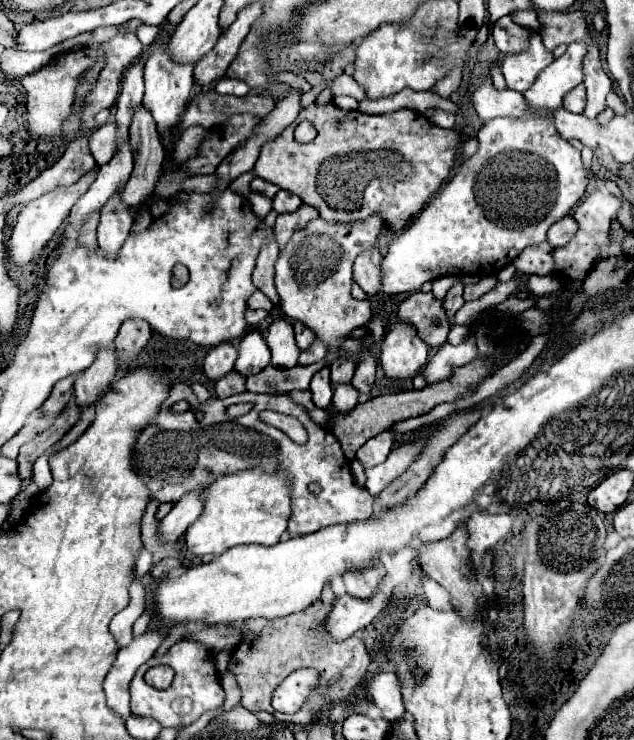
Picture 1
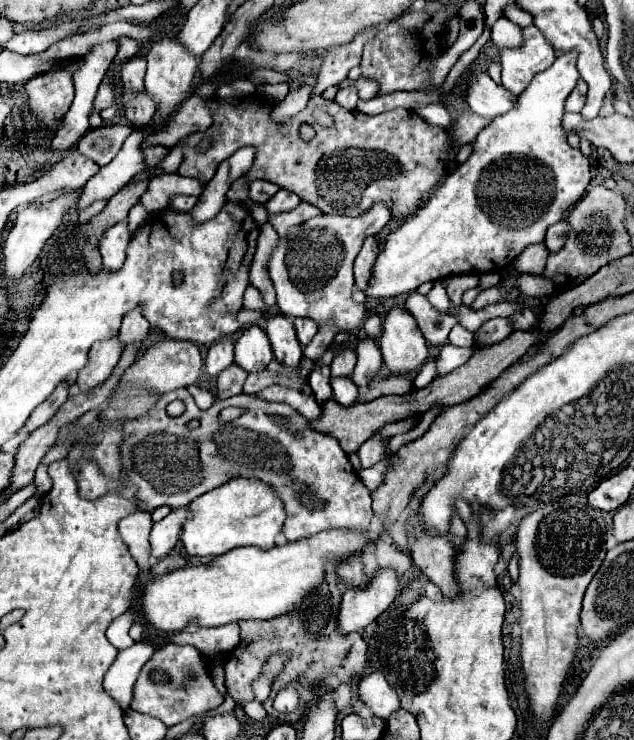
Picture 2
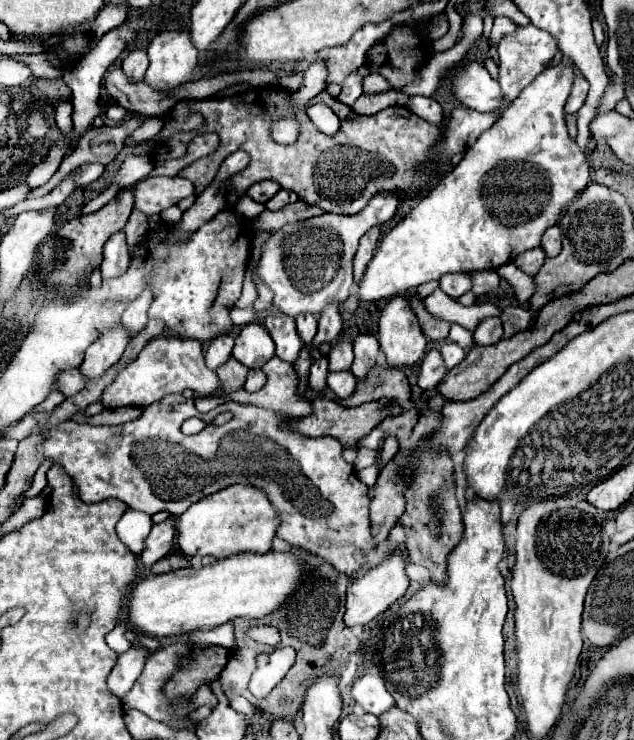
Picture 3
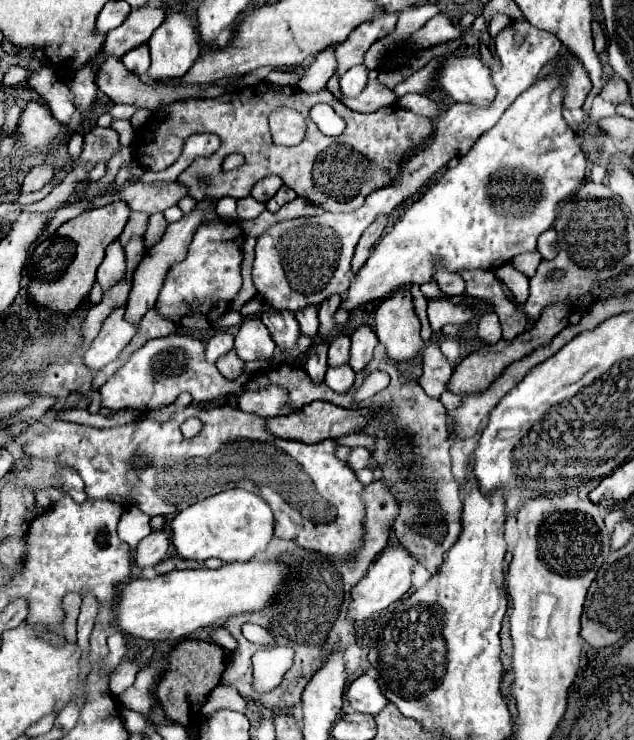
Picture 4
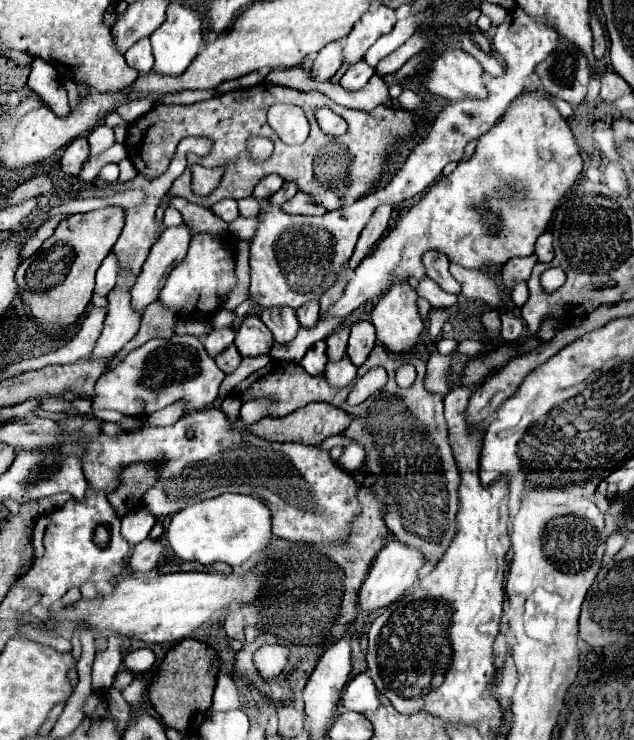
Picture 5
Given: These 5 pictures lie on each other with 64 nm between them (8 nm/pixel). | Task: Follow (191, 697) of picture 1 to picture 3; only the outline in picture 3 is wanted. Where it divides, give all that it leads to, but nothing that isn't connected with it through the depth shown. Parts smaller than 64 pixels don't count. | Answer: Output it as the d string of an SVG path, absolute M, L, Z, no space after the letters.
M170 644L170 646L162 648L162 650L152 652L152 654L148 656L146 664L144 664L144 670L142 670L140 678L136 680L136 684L132 686L132 690L122 698L124 706L126 706L126 708L136 708L136 710L144 712L146 716L150 716L150 718L154 718L154 720L160 720L160 722L182 720L182 718L186 718L192 710L196 710L198 706L204 706L204 704L208 704L208 706L216 706L218 700L216 700L214 692L212 692L208 686L202 686L202 688L196 692L196 696L192 696L192 700L170 702L170 700L164 698L164 694L162 694L162 686L164 686L164 682L172 676L172 672L178 668L178 660L180 660L180 656L188 654L190 650L192 650L192 648L190 648L188 644Z

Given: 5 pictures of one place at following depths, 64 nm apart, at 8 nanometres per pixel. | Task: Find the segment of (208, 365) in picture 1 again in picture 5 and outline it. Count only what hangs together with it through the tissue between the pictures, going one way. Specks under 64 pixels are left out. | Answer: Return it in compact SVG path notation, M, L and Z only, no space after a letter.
M214 328L204 338L204 346L210 356L220 354L232 342L234 342L234 332L230 328Z

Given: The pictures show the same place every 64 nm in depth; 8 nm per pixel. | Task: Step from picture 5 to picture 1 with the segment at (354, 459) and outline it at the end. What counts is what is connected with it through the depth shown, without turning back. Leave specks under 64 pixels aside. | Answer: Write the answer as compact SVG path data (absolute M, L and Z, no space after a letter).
M386 430L386 432L380 432L378 436L370 438L356 452L356 458L362 462L364 468L372 468L372 466L384 462L386 456L392 452L392 448L394 448L394 434L390 430Z

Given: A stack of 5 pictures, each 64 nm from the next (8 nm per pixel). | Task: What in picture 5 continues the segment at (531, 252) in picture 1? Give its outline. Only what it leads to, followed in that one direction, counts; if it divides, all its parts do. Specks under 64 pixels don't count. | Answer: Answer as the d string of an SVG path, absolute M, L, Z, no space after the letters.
M526 256L526 258L512 258L502 266L502 284L504 284L504 304L510 300L512 286L516 282L526 282L530 278L530 272L536 264L536 256Z

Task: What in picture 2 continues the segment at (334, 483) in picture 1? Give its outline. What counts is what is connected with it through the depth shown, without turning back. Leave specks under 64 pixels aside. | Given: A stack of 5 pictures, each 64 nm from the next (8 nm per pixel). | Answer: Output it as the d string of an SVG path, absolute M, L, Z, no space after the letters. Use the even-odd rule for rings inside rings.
M184 388L162 394L144 416L124 424L120 464L124 482L116 476L104 474L92 456L80 458L72 466L80 496L86 500L96 500L108 492L120 492L124 498L134 500L142 512L154 512L160 506L178 510L188 506L202 492L218 488L222 480L250 476L262 478L274 488L280 500L284 500L288 518L282 534L288 542L296 542L332 528L368 532L372 520L370 490L354 472L338 440L310 430L308 420L294 408L264 402L248 394L216 400L208 410L198 410L194 398ZM172 400L182 400L186 406L186 410L174 418L166 414L166 406ZM228 406L242 408L244 412L236 420L220 424L218 414ZM276 416L286 418L290 426L278 424L274 420ZM194 418L200 420L200 428L188 430L186 424ZM194 444L202 444L202 450Z

